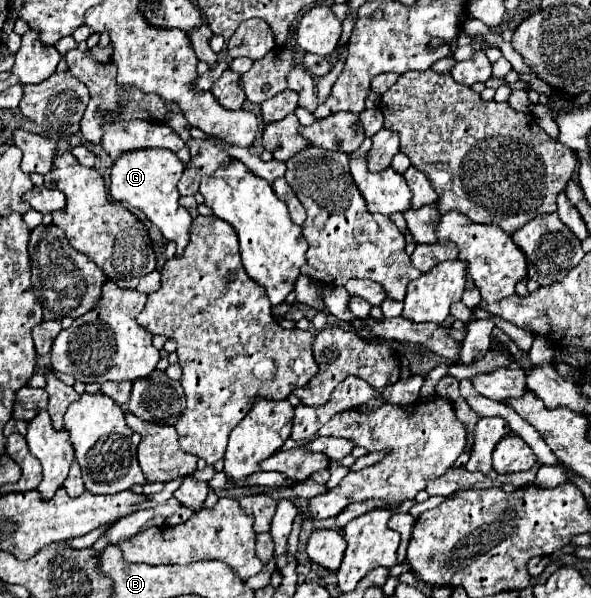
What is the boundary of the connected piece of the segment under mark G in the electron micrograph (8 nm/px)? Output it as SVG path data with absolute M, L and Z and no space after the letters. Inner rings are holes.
M135 150L133 154L123 154L115 160L111 170L111 196L127 206L137 206L145 216L161 230L161 234L177 244L177 254L181 254L189 242L191 214L179 206L177 182L183 174L183 162L171 150Z

